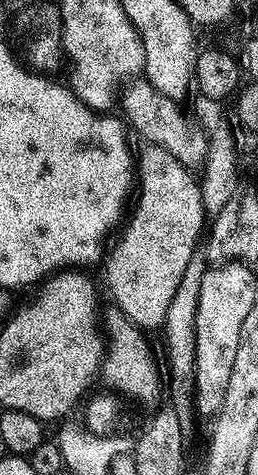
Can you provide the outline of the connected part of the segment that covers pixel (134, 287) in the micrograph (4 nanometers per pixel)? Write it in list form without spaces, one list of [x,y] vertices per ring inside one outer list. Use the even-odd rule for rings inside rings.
[[[147,143],[142,147],[136,158],[134,209],[132,204],[117,233],[118,241],[111,243],[105,253],[104,265],[110,296],[126,315],[123,317],[134,327],[148,330],[165,325],[168,306],[180,287],[180,280],[203,243],[208,213],[199,181],[193,178],[191,169],[160,145]]]

